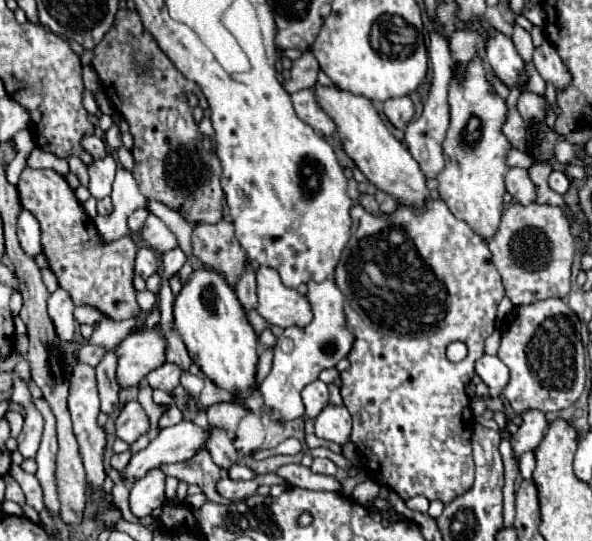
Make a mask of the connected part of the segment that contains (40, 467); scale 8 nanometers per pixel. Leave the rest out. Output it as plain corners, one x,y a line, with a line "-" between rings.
39,398
35,402
37,402
37,408
41,410
41,414
45,418
43,440
41,440
39,452
35,456
35,460
37,460
35,476
43,488
45,508
49,510
51,516
59,516
59,496
57,496
57,484
55,484
55,456
57,456
55,418
53,418
53,412
49,410
49,404
43,398

